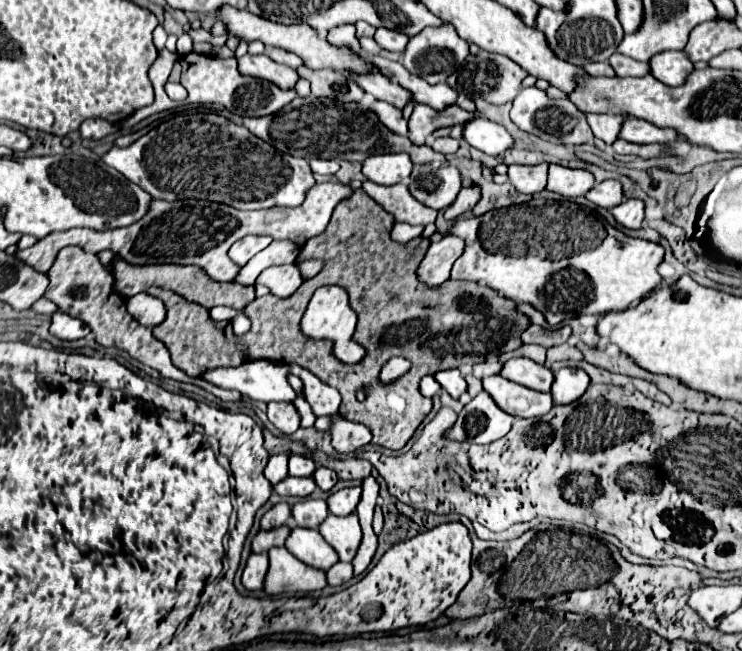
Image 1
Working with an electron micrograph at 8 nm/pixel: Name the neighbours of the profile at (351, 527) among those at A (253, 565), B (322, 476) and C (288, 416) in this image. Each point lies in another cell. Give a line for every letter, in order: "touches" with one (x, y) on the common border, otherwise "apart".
A: apart
B: apart
C: apart

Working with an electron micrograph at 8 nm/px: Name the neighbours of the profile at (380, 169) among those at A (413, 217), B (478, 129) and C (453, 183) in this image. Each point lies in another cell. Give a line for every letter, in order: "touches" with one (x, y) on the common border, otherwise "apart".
A: touches (384, 185)
B: apart
C: touches (409, 174)

